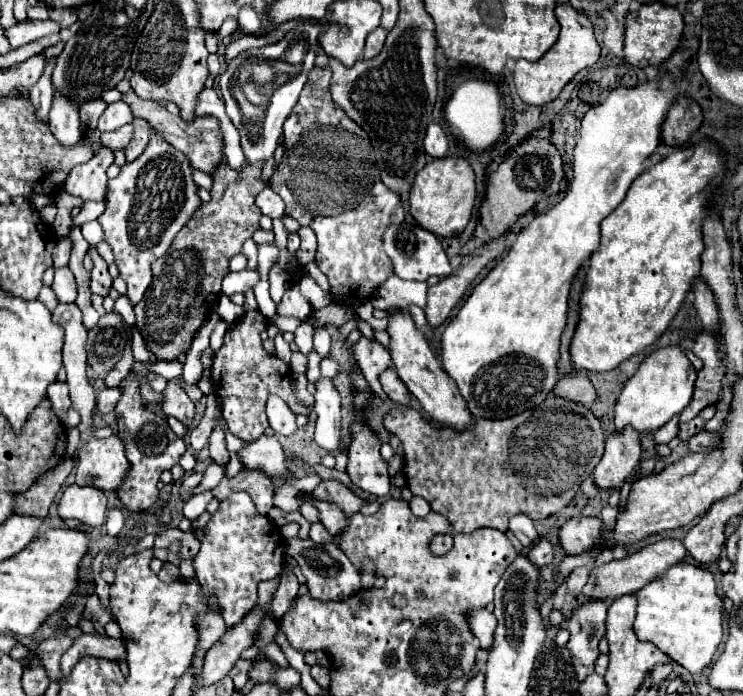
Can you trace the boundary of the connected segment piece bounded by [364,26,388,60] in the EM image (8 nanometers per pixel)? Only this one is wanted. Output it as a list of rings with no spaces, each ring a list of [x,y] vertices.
[[[376,28],[372,34],[368,34],[368,38],[366,38],[366,48],[364,48],[364,60],[370,60],[372,56],[376,56],[380,50],[382,50],[382,46],[384,46],[384,40],[386,40],[386,30],[384,28]]]

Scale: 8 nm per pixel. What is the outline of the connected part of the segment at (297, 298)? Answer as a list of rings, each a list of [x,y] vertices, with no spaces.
[[[294,268],[294,270],[288,270],[290,274],[290,284],[288,284],[288,290],[282,298],[282,302],[276,306],[276,312],[280,316],[294,316],[298,318],[300,322],[304,322],[310,314],[312,314],[312,306],[310,302],[300,294],[300,278],[302,278],[302,268]]]

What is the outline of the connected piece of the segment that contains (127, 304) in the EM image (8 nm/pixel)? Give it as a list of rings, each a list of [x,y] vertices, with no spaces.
[[[120,296],[115,300],[114,311],[119,313],[124,321],[124,323],[132,327],[136,323],[134,305],[130,302],[127,296]]]

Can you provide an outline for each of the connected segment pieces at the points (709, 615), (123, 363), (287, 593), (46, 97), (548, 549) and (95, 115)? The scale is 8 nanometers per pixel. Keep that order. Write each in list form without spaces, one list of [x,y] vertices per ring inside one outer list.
[[[686,562],[676,564],[642,586],[636,592],[636,602],[634,632],[638,640],[654,644],[690,674],[700,674],[708,668],[722,642],[722,600],[716,594],[716,582],[710,572]]]
[[[129,331],[129,341],[126,345],[122,359],[111,370],[104,380],[107,388],[118,387],[120,382],[130,373],[134,357],[132,353],[131,332]]]
[[[284,572],[280,578],[280,586],[274,594],[272,600],[272,610],[274,610],[274,620],[282,620],[282,616],[288,612],[294,596],[298,592],[298,580],[292,572]]]
[[[50,58],[44,66],[40,80],[28,88],[28,96],[36,108],[36,114],[40,114],[42,120],[48,120],[48,110],[52,106],[52,96],[54,96],[52,70],[54,70],[54,66],[56,66],[56,58]]]
[[[540,540],[540,542],[530,550],[528,558],[530,558],[532,564],[536,564],[536,566],[540,566],[540,568],[552,564],[552,558],[554,558],[554,554],[552,554],[552,544],[550,544],[548,540]]]
[[[102,98],[92,100],[90,104],[84,104],[79,110],[79,117],[81,120],[81,128],[84,132],[91,132],[98,124],[100,114],[106,110],[106,102]]]

